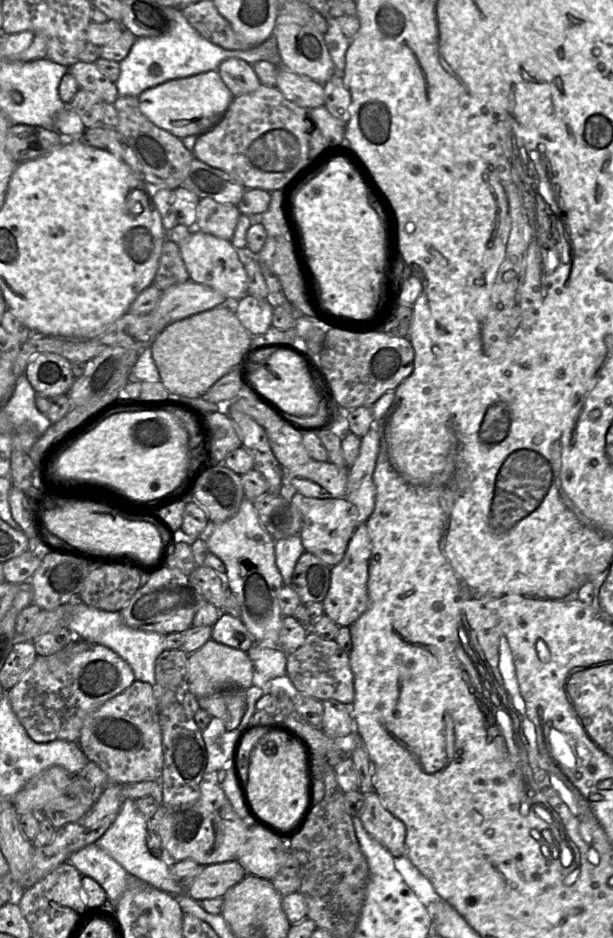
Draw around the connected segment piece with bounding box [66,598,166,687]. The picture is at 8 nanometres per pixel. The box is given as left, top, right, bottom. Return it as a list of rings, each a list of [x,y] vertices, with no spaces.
[[[79,598],[66,604],[71,608],[71,619],[67,622],[67,628],[76,638],[110,648],[129,664],[136,681],[146,682],[152,687],[156,685],[155,661],[165,650],[165,634],[133,629],[124,624],[119,611],[96,609],[86,605]]]

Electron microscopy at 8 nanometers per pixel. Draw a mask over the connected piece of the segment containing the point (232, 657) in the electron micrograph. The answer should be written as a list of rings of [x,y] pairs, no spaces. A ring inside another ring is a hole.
[[[209,639],[201,648],[188,655],[184,688],[197,699],[228,690],[245,691],[252,686],[253,673],[253,664],[246,652]]]

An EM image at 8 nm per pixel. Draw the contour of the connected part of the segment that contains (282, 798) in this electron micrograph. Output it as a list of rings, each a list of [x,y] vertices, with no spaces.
[[[274,731],[260,738],[249,756],[246,791],[254,811],[283,837],[291,836],[309,803],[302,748],[287,734]]]

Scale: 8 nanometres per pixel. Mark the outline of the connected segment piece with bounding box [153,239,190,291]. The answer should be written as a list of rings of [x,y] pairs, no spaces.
[[[166,239],[162,246],[153,285],[163,291],[172,285],[186,282],[189,279],[179,246],[170,239]]]

